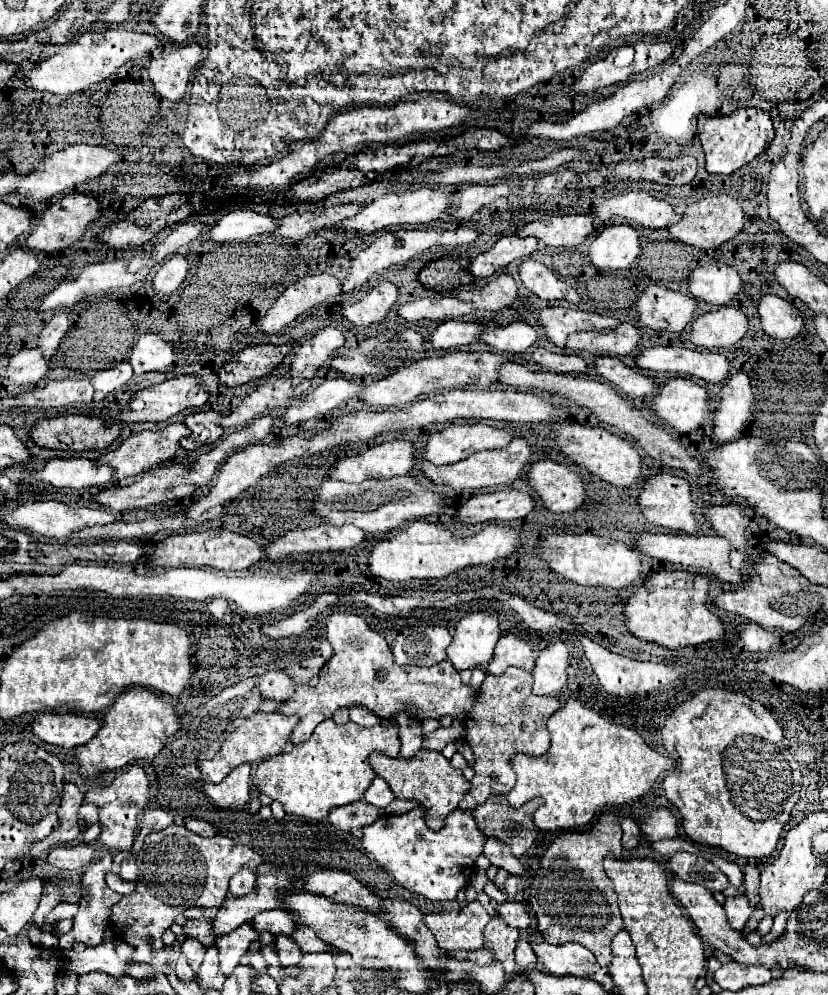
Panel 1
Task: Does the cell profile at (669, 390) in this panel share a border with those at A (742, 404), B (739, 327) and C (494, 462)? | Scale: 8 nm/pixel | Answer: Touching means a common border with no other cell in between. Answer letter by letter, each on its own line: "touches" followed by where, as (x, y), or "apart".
A: touches (713, 411)
B: apart
C: apart

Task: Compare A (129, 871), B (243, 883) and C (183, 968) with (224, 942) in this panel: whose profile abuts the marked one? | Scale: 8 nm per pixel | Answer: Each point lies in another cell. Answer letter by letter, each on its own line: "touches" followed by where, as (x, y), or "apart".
A: apart
B: apart
C: apart

